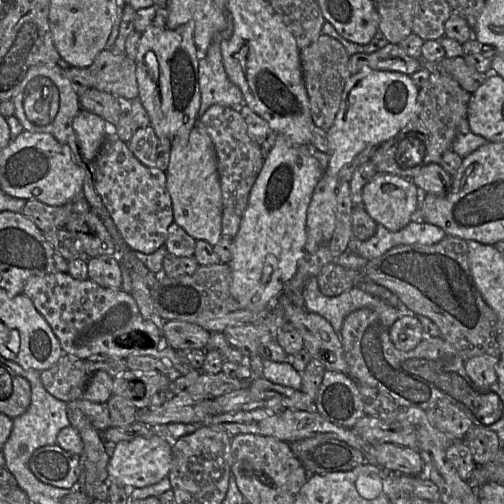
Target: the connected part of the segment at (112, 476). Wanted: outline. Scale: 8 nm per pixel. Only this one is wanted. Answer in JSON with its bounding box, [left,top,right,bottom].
[109,433,172,488]

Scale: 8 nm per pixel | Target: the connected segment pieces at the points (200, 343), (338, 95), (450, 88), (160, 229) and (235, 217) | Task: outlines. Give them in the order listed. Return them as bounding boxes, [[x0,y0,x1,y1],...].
[[161,321,211,350],[300,34,352,131],[372,73,471,179],[95,130,174,254],[197,105,263,240]]

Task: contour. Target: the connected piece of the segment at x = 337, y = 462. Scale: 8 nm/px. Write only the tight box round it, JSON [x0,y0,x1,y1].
[290,438,366,474]

